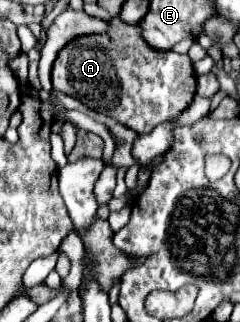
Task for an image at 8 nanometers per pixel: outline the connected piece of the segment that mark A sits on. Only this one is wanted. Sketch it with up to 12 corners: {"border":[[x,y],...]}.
{"border":[[139,25],[71,41],[53,63],[71,95],[141,135],[195,93],[191,59]]}

